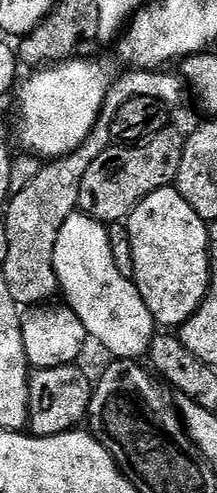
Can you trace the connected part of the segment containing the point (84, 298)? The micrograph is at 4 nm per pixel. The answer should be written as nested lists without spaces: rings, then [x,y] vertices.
[[[73,213],[59,233],[55,249],[55,269],[60,278],[60,291],[65,295],[67,306],[86,325],[89,336],[97,339],[116,359],[140,361],[152,350],[152,340],[158,334],[156,318],[150,313],[146,301],[142,301],[140,290],[129,276],[123,275],[114,261],[112,235],[105,224],[87,213]]]

